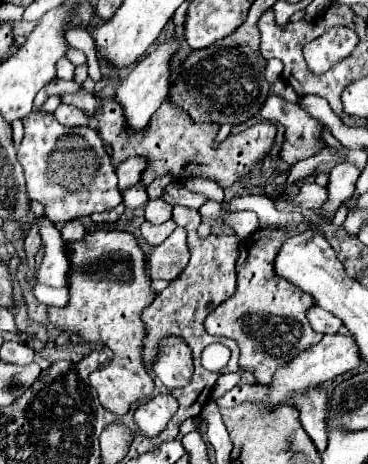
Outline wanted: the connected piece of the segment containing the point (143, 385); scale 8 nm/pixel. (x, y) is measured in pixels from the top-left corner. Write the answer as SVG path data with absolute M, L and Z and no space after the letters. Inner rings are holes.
M89 232L81 244L69 244L71 252L71 302L67 308L49 308L49 322L59 326L71 326L85 342L101 342L109 346L115 356L107 368L101 368L89 376L89 382L99 394L101 404L115 416L127 414L133 402L143 402L153 388L153 378L143 366L143 338L147 336L141 312L155 300L151 278L145 270L145 252L129 232ZM79 284L95 284L79 286Z

